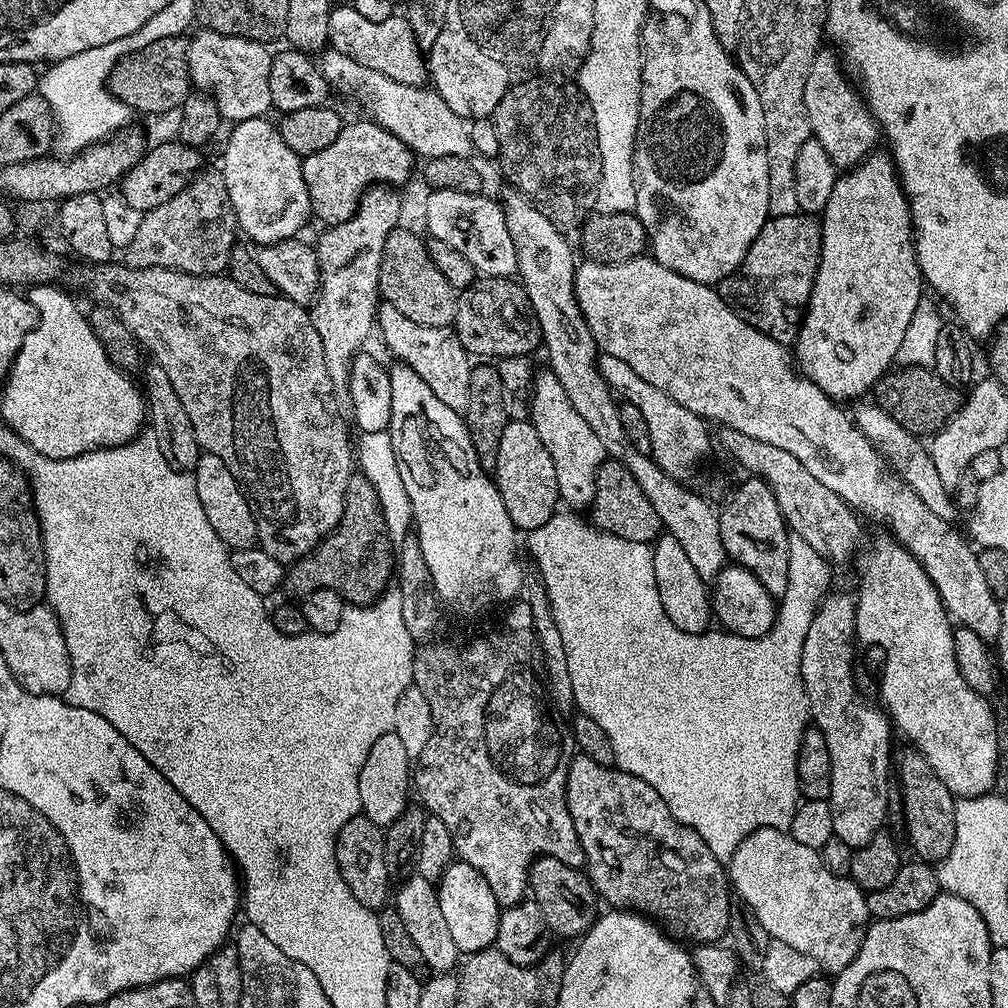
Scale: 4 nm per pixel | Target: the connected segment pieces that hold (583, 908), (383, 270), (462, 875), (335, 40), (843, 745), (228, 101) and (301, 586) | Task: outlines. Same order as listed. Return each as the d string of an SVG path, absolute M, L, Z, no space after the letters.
M538 856L532 861L532 869L528 872L530 899L542 910L542 918L546 918L548 931L553 937L573 936L579 938L592 927L598 915L598 897L591 880L580 868L571 868L553 856Z
M397 226L386 238L380 267L380 295L383 303L394 306L398 314L406 314L418 326L447 328L456 322L457 289L446 282L442 270L434 266L427 243L419 240L410 229Z
M459 858L453 859L436 884L436 897L438 906L442 906L446 927L454 938L454 946L458 946L460 953L480 952L495 945L502 909L498 898L494 898L494 890L490 890L486 878L482 878L474 866Z
M350 4L329 11L327 22L328 41L331 47L348 58L353 58L360 66L377 70L388 78L403 85L423 87L428 80L427 61L417 40L410 30L407 17L394 14L384 22L370 22Z
M829 591L824 599L817 604L814 622L810 622L810 631L806 633L806 642L802 642L802 682L806 686L806 694L808 695L808 710L811 723L818 730L822 730L822 734L826 738L826 746L830 746L830 766L832 767L832 773L830 774L830 794L828 795L827 802L831 806L832 813L834 814L834 837L837 840L846 842L855 850L861 848L866 842L870 842L870 838L874 838L874 834L885 827L884 819L888 816L888 763L891 760L893 763L894 760L894 752L892 756L894 728L890 723L889 717L886 715L885 709L880 706L875 708L860 693L860 688L856 685L856 672L852 669L852 644L854 645L854 633L856 631L856 601L851 595L847 596L844 592L836 591Z
M198 31L188 45L188 79L201 93L215 100L221 117L228 122L239 122L267 117L272 108L270 98L270 66L273 53L263 43L232 37L226 34Z
M354 474L346 486L344 513L338 526L329 536L325 536L312 552L307 552L301 560L287 565L282 585L283 595L288 598L303 598L314 590L329 588L339 592L341 596L350 598L356 606L368 606L372 601L379 600L389 587L388 579L394 576L394 541L388 536L386 522L382 518L382 506L378 502L378 494L374 486L362 474Z

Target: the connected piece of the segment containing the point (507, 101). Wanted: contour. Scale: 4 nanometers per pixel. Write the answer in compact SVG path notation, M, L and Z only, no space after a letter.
M556 78L528 79L513 84L492 111L490 118L494 122L494 130L498 130L500 147L498 165L513 189L522 192L560 232L572 234L576 227L579 229L593 215L602 178L594 110L575 83L559 84Z

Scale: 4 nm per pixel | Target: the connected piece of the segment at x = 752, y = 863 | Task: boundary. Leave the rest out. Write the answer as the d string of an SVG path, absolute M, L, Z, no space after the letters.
M759 828L734 850L726 871L731 891L766 926L772 940L810 954L817 969L828 974L854 962L870 923L868 897L847 875L829 870L817 849L802 846L785 829Z

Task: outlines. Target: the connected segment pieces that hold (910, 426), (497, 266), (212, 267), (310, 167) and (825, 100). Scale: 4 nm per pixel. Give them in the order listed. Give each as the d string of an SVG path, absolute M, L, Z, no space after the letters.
M905 367L903 370L889 371L878 385L879 392L880 408L899 426L919 438L931 437L945 428L962 403L961 389L947 384L931 367Z
M441 188L427 193L424 220L428 223L431 239L454 246L472 264L477 273L486 276L511 277L517 271L516 250L507 230L504 209L494 199L474 192L459 192Z
M201 171L170 202L162 202L162 206L154 206L154 210L144 213L142 226L138 226L134 242L123 249L122 260L130 268L169 268L195 276L218 276L228 267L230 250L238 242L238 225L234 206L230 202L230 194L226 190L223 171Z
M363 118L345 123L344 128L326 146L326 150L318 150L318 154L310 154L302 160L302 178L306 178L306 190L310 194L310 206L312 216L321 220L321 225L331 226L341 224L351 218L356 213L356 208L360 204L360 198L373 186L401 186L412 176L412 167L418 164L417 157L390 130L386 130L382 125L376 123L371 118Z
M817 52L810 66L810 74L806 74L806 116L810 122L812 136L818 142L822 142L826 154L830 154L837 169L849 170L863 162L874 151L877 147L876 139L879 141L882 133L863 95L858 94L855 87L852 89L848 85L848 80L844 77L845 69L837 53L832 52Z

